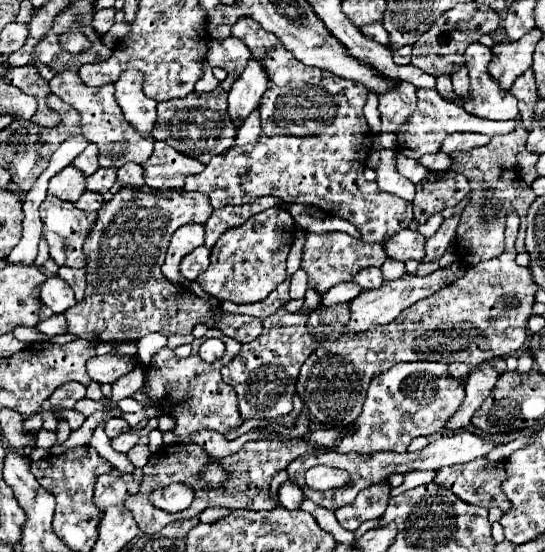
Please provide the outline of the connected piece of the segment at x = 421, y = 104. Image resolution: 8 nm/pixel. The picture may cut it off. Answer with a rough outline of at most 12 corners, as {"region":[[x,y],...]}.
{"region":[[420,88],[416,112],[396,132],[398,152],[438,152],[446,134],[512,132],[514,120],[476,118]]}

